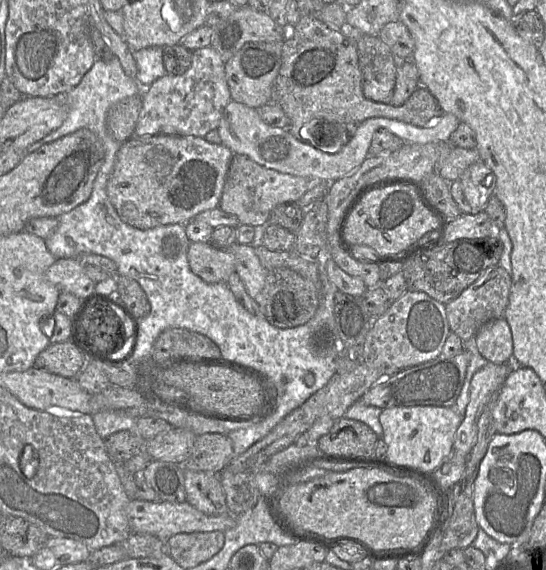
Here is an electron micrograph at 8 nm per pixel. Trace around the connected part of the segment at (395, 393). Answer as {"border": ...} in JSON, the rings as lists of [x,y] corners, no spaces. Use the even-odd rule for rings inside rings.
{"border":[[[463,350],[453,357],[438,357],[400,370],[372,386],[358,401],[381,409],[417,405],[451,407],[462,390],[468,363],[469,354]]]}

